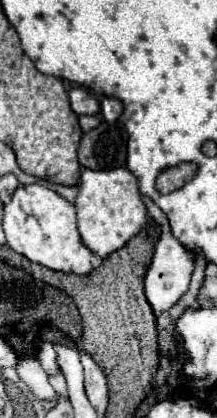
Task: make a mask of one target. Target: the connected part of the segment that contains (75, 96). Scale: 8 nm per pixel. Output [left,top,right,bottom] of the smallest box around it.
[69,87,101,115]

